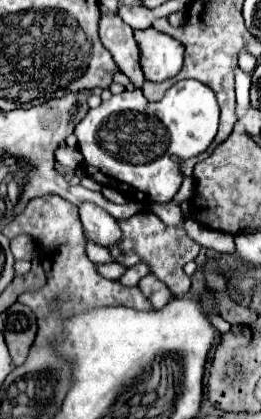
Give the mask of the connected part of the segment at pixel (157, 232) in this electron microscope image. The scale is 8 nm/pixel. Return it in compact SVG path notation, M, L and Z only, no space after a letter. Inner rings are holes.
M147 211L137 213L133 217L129 217L129 219L117 221L117 223L121 227L121 231L123 231L123 237L121 237L119 243L107 247L111 251L111 255L113 255L113 259L117 263L125 265L125 267L133 267L137 263L145 263L145 265L149 265L151 273L159 281L163 281L175 297L185 295L189 291L189 287L191 287L191 277L185 275L183 265L187 261L193 261L201 251L201 245L195 243L187 235L185 227L179 227L179 229L177 227L169 227L157 215L147 213Z

